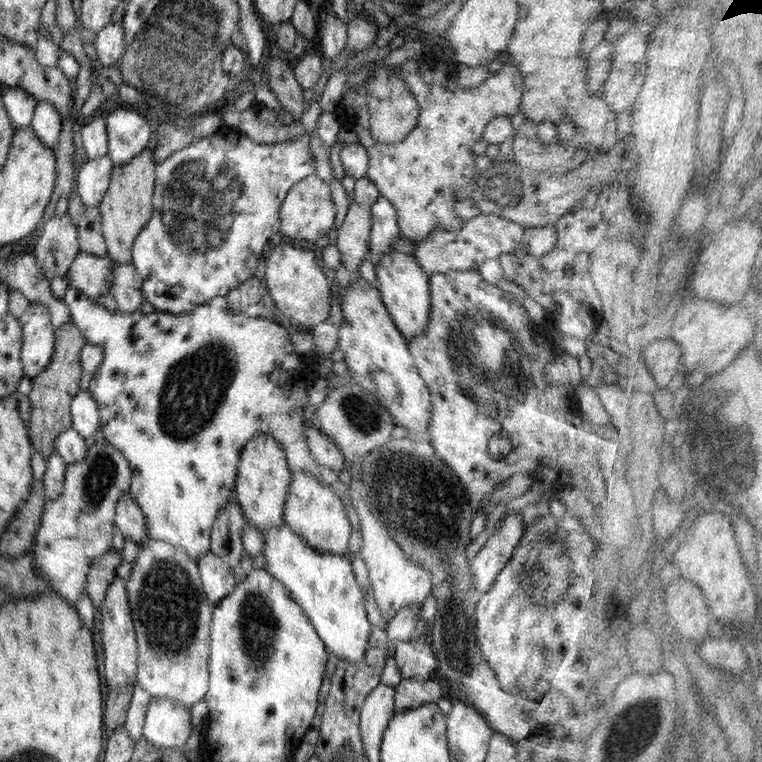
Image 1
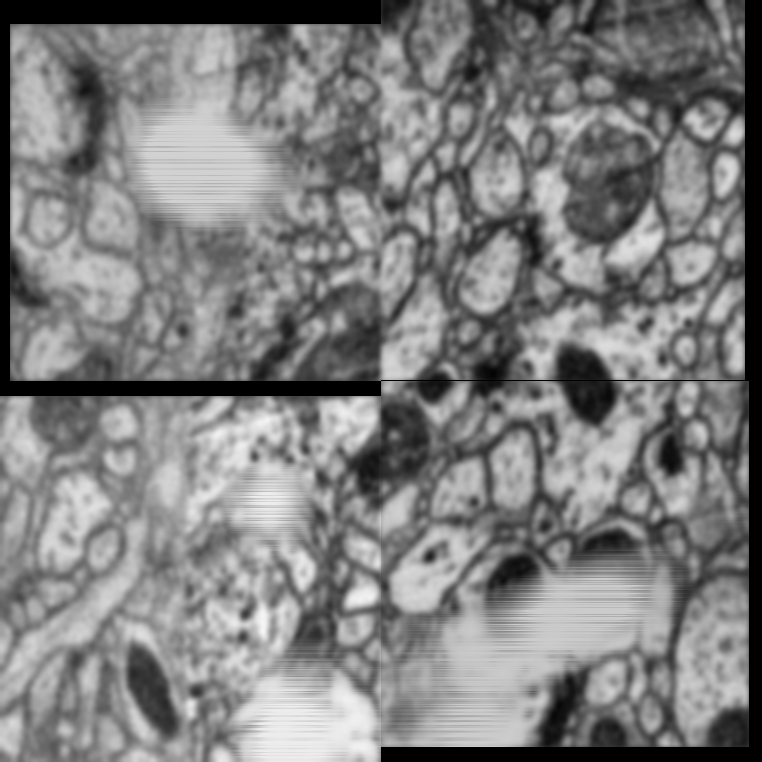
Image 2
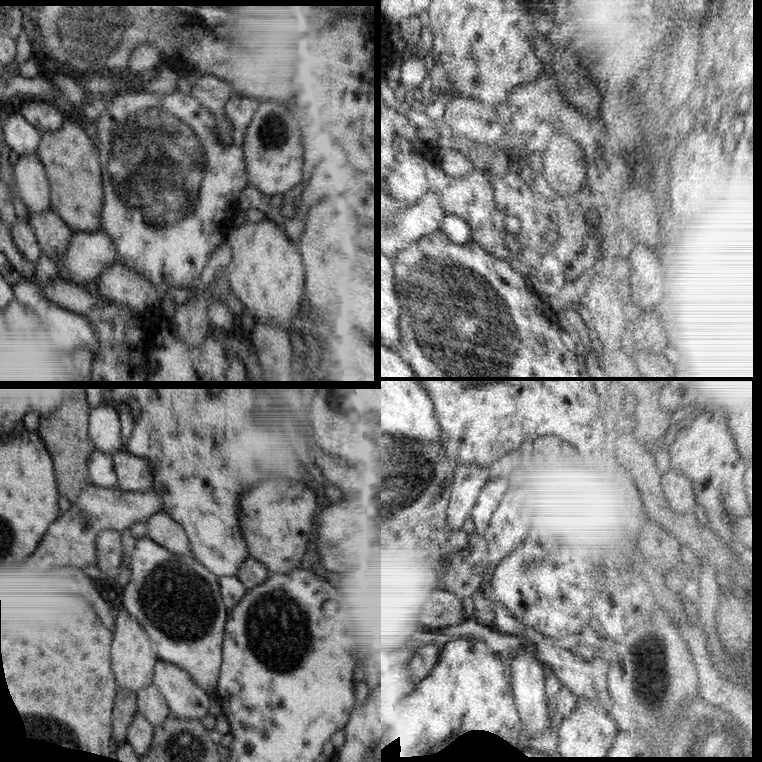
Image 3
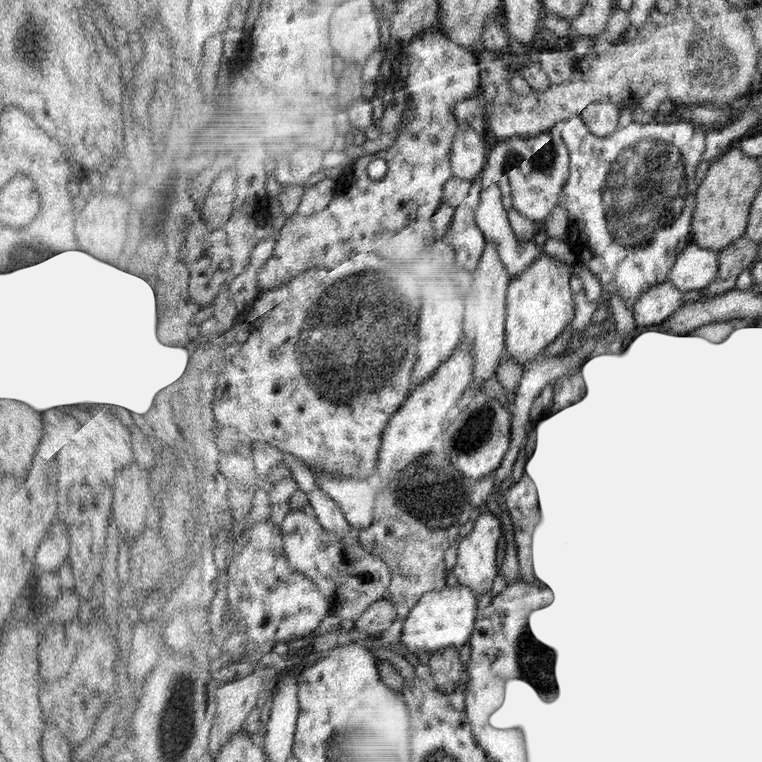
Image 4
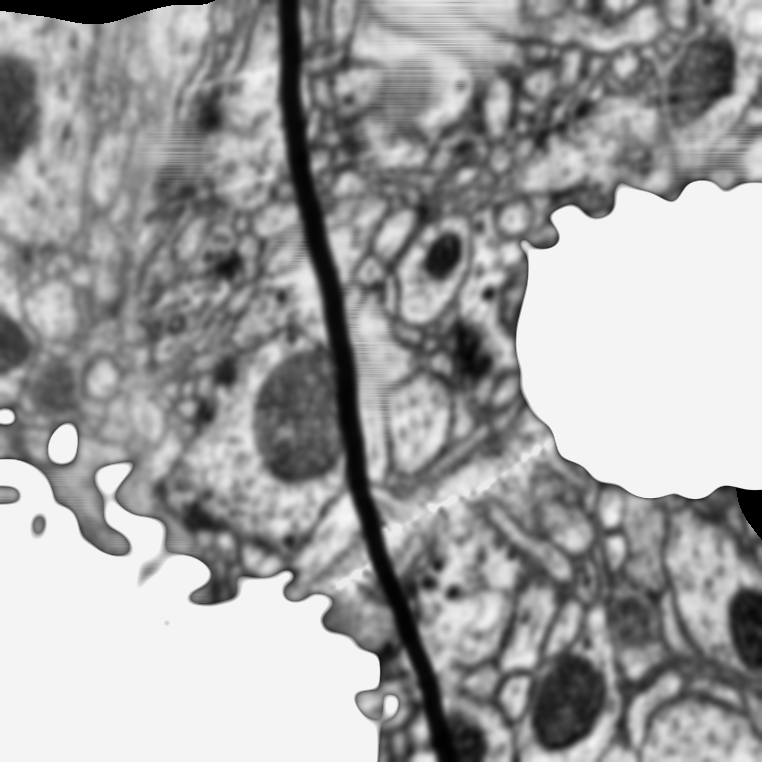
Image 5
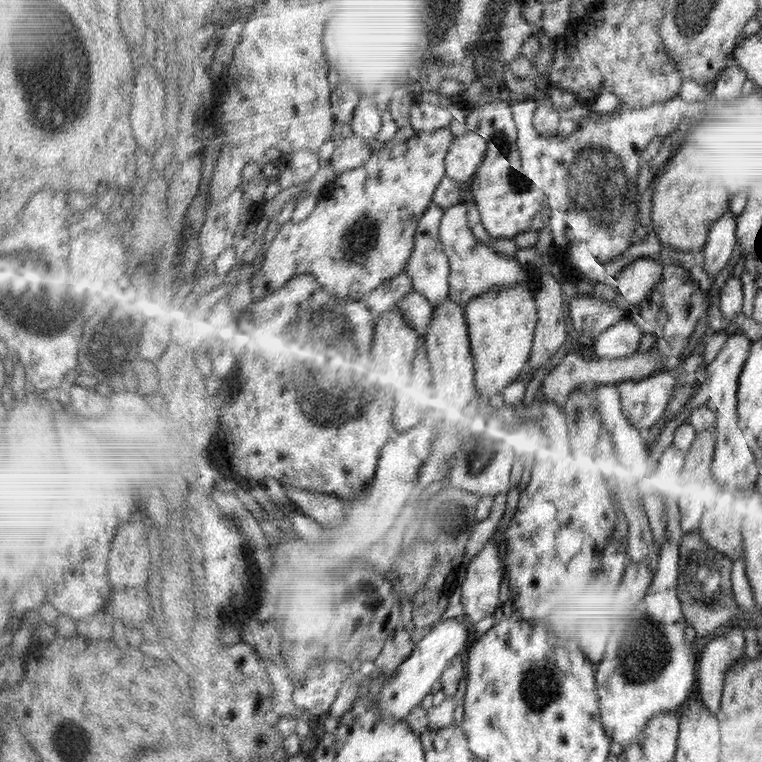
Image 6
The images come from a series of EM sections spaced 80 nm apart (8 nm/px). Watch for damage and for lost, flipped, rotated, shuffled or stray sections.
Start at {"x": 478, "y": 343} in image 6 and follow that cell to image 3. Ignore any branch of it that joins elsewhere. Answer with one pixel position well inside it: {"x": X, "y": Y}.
{"x": 262, "y": 270}

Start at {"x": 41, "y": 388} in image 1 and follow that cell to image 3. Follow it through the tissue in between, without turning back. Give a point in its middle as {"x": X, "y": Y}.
{"x": 64, "y": 436}

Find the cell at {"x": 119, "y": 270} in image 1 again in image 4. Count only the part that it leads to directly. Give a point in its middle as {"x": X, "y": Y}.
{"x": 657, "y": 305}

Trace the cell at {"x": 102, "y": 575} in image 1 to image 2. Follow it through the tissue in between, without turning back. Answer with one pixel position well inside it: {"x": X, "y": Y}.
{"x": 673, "y": 535}

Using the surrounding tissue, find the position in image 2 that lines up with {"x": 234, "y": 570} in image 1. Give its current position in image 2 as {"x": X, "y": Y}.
{"x": 542, "y": 539}

